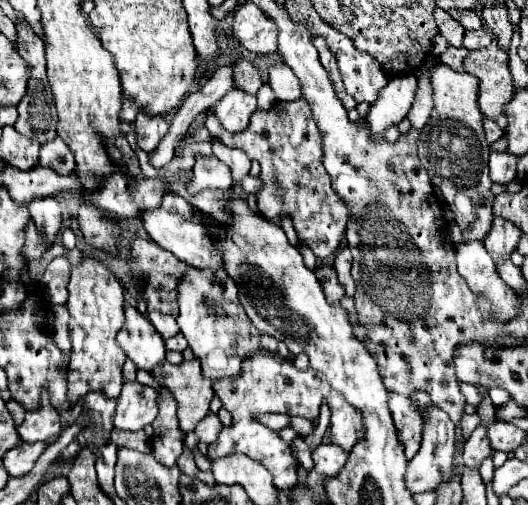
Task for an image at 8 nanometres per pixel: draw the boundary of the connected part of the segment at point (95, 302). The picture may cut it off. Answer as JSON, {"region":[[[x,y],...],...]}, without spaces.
{"region":[[[82,257],[78,265],[72,267],[70,283],[68,283],[68,311],[70,311],[70,369],[68,369],[68,401],[76,403],[82,395],[90,391],[104,391],[108,397],[118,397],[122,387],[122,363],[126,359],[126,353],[116,343],[116,335],[124,325],[124,289],[114,277],[110,269],[106,269],[98,259],[94,257]]]}

